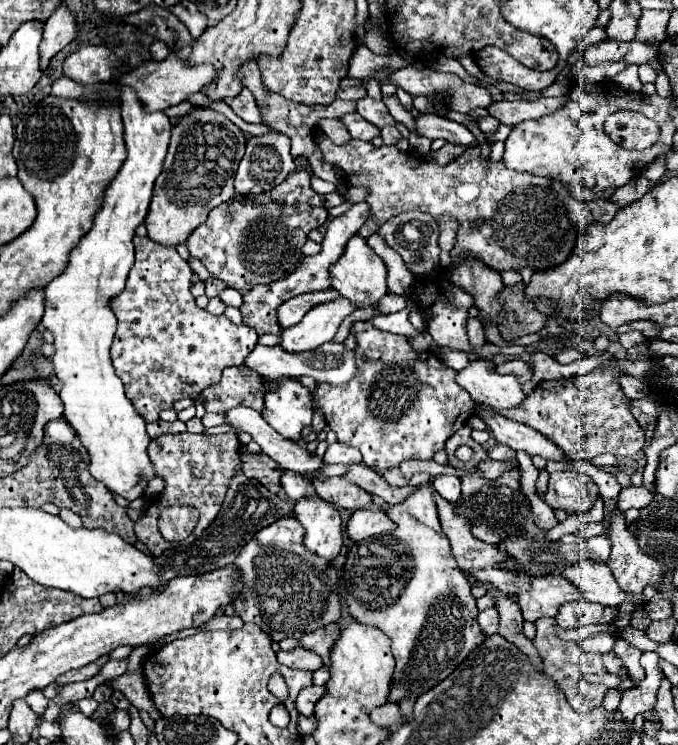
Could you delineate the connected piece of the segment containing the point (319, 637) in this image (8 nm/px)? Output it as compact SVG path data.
M329 624L323 628L317 628L315 632L309 632L305 636L301 636L297 642L305 648L311 650L315 654L319 654L323 658L323 664L329 664L329 648L333 646L333 642L339 636L339 626L337 624Z

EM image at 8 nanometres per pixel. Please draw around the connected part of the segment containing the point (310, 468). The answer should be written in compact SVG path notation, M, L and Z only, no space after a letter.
M231 408L231 412L225 412L225 420L233 428L247 432L261 446L263 454L273 458L283 470L305 474L315 472L323 466L323 462L317 456L311 456L305 446L283 440L283 436L277 434L253 408Z

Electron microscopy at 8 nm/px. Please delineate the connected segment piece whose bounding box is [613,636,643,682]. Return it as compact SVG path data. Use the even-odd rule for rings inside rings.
M617 636L615 638L615 646L613 646L613 652L623 660L627 672L631 674L631 678L635 678L637 682L643 680L643 668L639 664L639 658L641 658L641 650L635 648L633 644L629 644L625 638Z

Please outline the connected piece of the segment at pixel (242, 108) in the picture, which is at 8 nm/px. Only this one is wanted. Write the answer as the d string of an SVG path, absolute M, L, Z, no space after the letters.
M241 88L241 92L235 96L235 98L229 98L229 100L223 100L239 118L243 118L245 122L253 122L253 124L259 124L261 122L261 116L259 116L259 110L257 110L257 104L253 100L253 94L249 92L249 88Z

